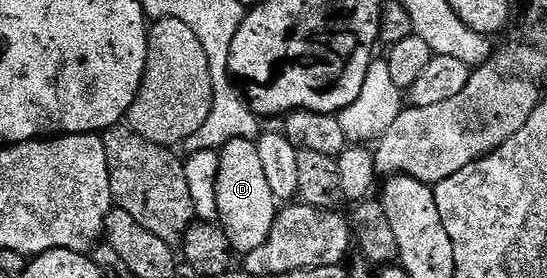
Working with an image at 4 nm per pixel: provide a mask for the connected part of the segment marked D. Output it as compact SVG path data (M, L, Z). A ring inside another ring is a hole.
M250 138L230 140L218 152L220 163L216 182L218 225L224 229L233 251L243 256L258 248L266 236L278 213L278 200L270 192L270 183L266 180L266 171L262 169L262 159L258 157L258 148Z

